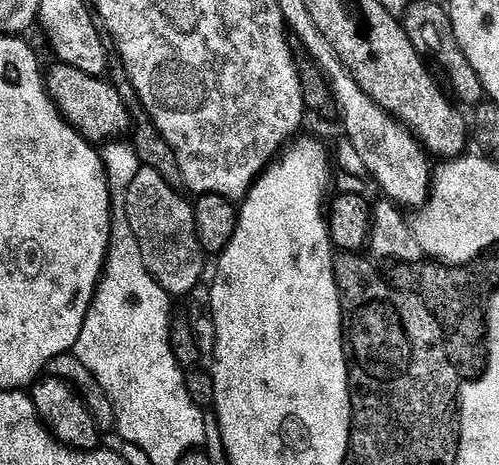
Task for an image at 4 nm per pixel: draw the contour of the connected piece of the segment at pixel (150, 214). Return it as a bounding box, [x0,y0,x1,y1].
[121,167,205,298]

